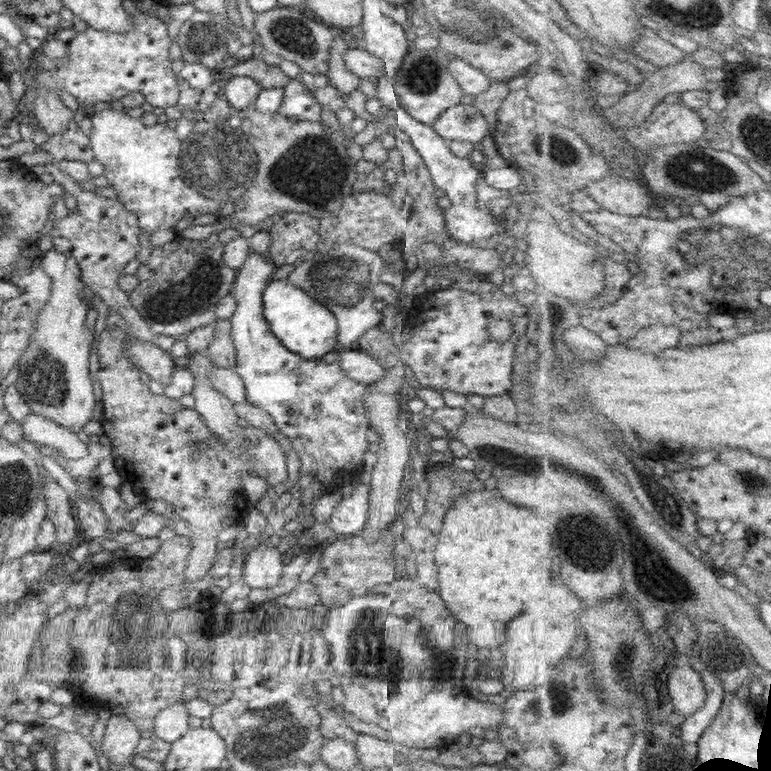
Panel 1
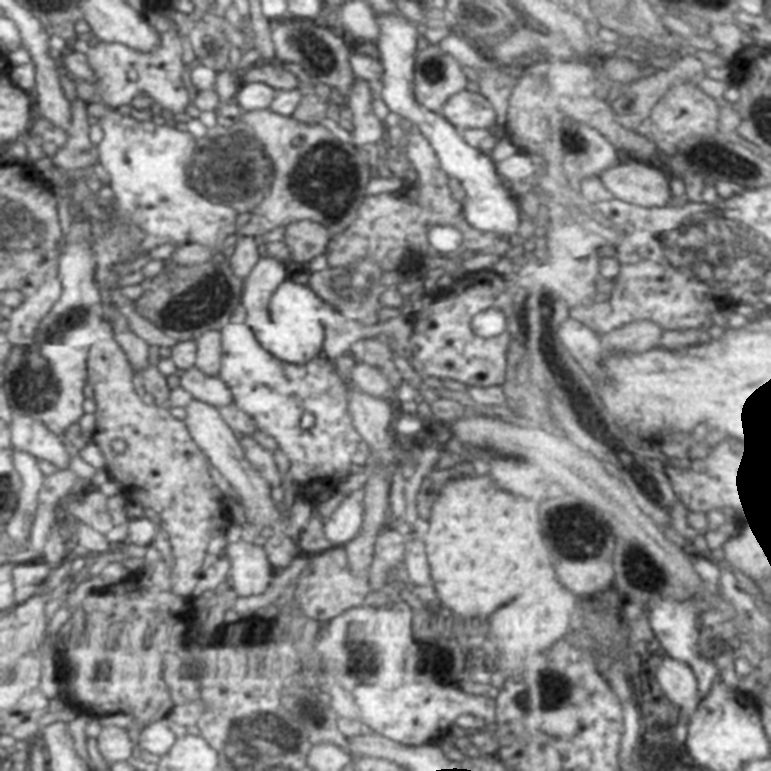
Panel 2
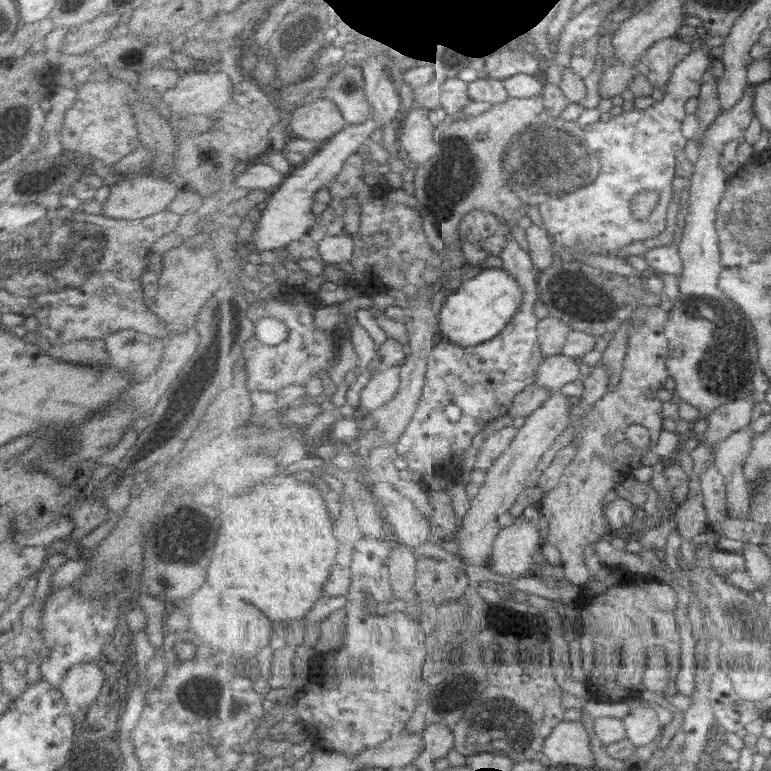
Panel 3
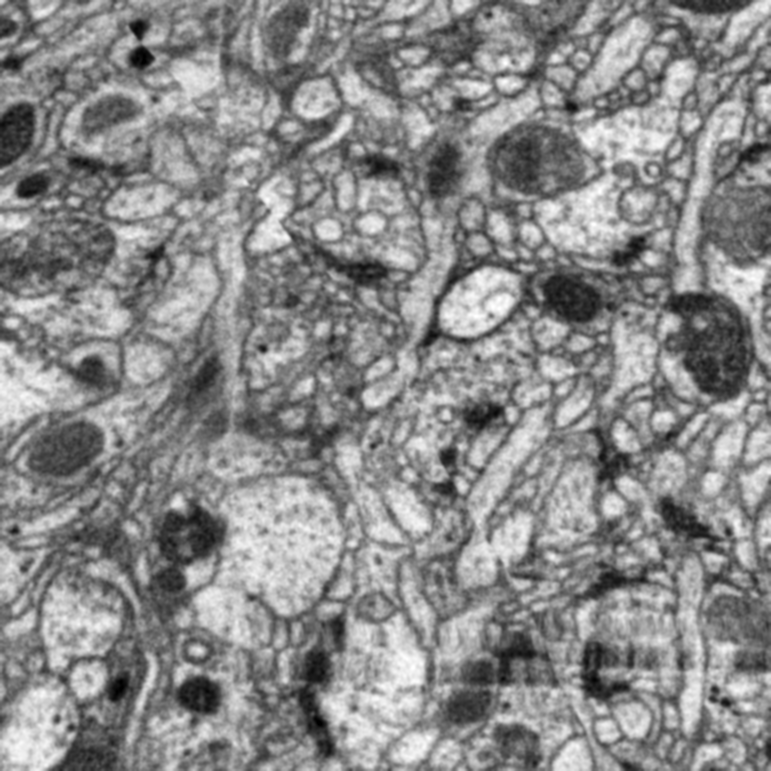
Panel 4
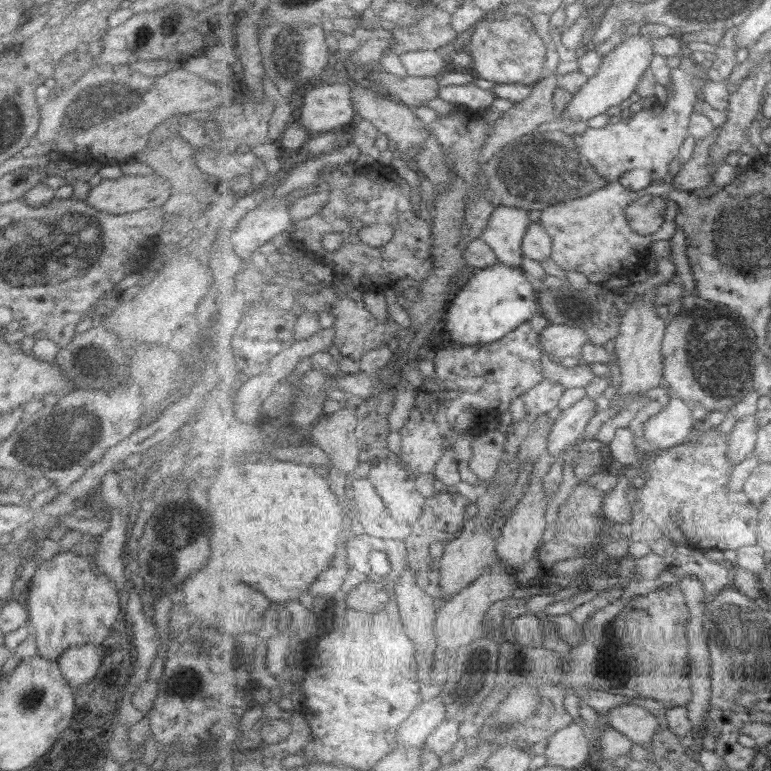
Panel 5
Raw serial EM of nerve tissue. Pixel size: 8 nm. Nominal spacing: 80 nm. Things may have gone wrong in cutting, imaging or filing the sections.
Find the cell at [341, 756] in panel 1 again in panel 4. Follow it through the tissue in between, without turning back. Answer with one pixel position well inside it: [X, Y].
[449, 753]

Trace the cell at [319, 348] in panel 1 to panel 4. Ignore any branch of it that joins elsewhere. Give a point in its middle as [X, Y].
[488, 297]

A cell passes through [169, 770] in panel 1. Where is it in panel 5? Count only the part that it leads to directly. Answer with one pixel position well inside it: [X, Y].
[571, 747]

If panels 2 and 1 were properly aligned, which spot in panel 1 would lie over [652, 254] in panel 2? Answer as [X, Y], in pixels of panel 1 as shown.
[663, 262]

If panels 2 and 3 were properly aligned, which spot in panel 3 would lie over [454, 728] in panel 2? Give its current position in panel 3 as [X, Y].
[305, 735]

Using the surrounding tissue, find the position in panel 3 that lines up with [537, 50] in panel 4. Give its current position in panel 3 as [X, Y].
[543, 51]

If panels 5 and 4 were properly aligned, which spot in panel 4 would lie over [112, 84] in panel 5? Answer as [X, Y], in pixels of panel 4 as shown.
[118, 94]

